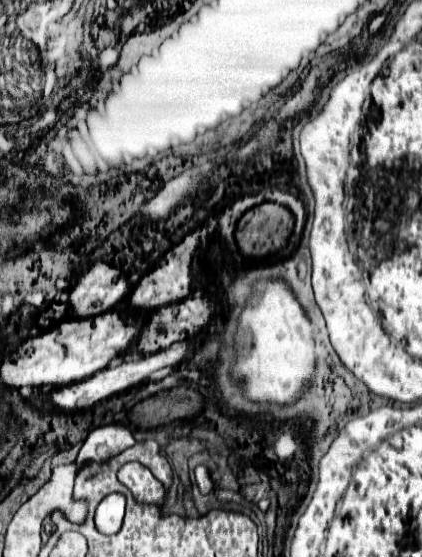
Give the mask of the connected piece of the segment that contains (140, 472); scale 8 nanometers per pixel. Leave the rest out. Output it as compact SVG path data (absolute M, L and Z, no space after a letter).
M127 463L123 469L119 469L119 481L127 485L139 503L163 503L165 499L163 485L141 463Z

